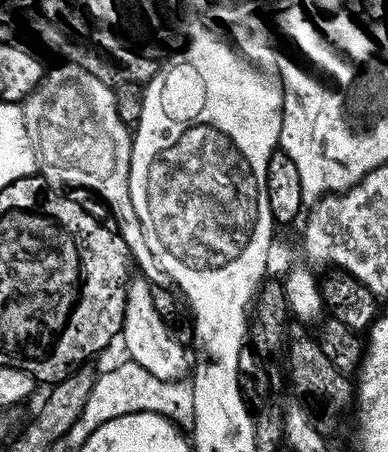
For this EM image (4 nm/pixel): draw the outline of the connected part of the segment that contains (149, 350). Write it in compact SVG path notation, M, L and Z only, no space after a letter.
M133 279L127 285L128 297L124 303L124 326L122 329L122 341L127 359L132 360L142 370L154 374L154 378L163 380L183 381L190 372L190 360L188 364L188 352L184 348L176 345L176 340L172 337L170 329L164 325L164 320L160 317L152 302L152 288L142 281Z

